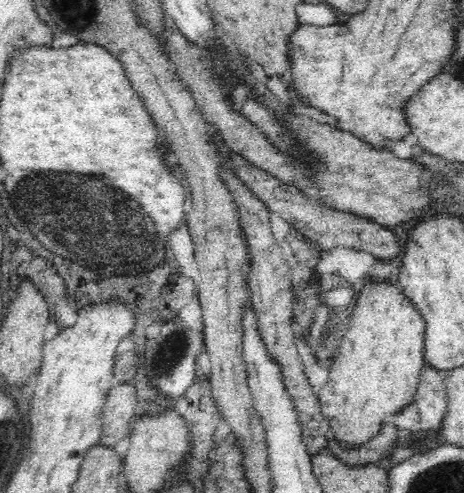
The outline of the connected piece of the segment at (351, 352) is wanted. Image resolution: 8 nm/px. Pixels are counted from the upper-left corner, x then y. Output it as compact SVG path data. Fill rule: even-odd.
M376 280L362 285L360 296L353 308L352 324L341 340L341 347L330 367L330 380L317 398L321 414L330 425L331 442L343 450L358 450L369 445L382 432L386 417L400 416L414 404L421 370L425 366L426 323L408 302L399 284L388 285Z

